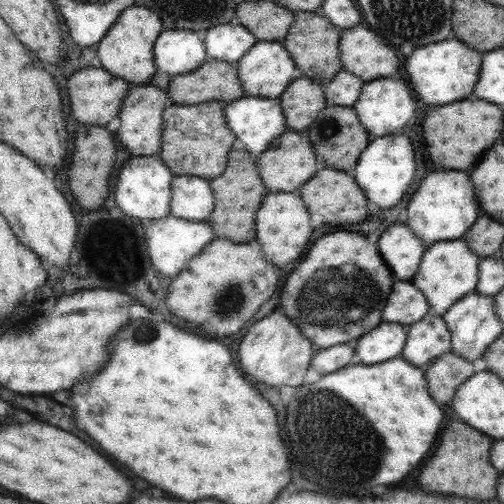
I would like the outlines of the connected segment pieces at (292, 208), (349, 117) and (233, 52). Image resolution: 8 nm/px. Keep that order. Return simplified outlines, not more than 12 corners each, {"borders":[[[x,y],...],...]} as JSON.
{"borders":[[[297,192],[267,193],[254,217],[265,261],[281,268],[313,230]],[[327,104],[303,133],[327,168],[348,173],[369,142],[352,107]],[[215,26],[207,58],[235,64],[257,40],[243,26]]]}

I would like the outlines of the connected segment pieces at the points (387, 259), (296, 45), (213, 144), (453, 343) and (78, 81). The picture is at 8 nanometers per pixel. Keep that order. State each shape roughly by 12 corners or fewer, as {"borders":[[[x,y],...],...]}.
{"borders":[[[404,224],[377,251],[395,281],[409,281],[426,247]],[[296,11],[281,44],[298,75],[323,84],[342,70],[340,32]],[[225,102],[163,109],[158,155],[210,180],[236,139]],[[468,293],[441,317],[449,352],[469,362],[503,330],[493,297]],[[101,67],[65,82],[69,116],[103,126],[130,87]]]}

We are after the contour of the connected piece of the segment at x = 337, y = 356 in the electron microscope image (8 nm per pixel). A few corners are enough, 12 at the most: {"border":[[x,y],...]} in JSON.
{"border":[[352,343],[318,349],[303,375],[311,384],[353,360]]}

